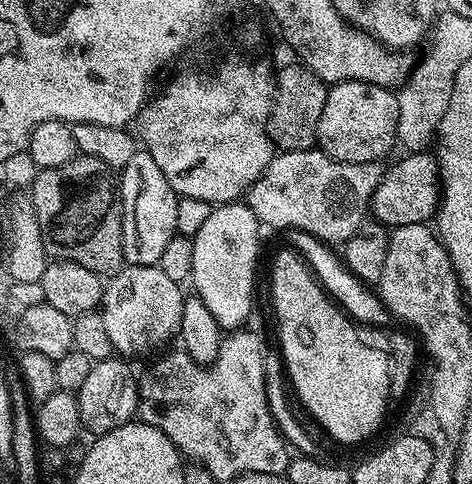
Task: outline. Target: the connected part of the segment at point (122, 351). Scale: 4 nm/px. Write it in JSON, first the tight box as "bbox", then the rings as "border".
{"bbox":[100,265,185,358],"border":[[[125,265],[103,289],[100,313],[115,351],[126,358],[148,354],[177,337],[185,293],[158,266]]]}

